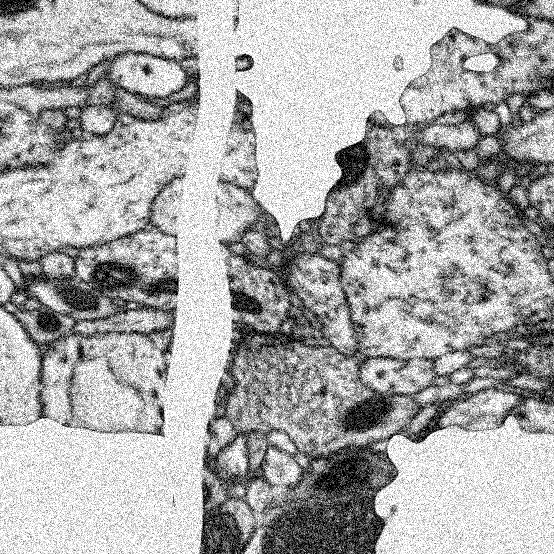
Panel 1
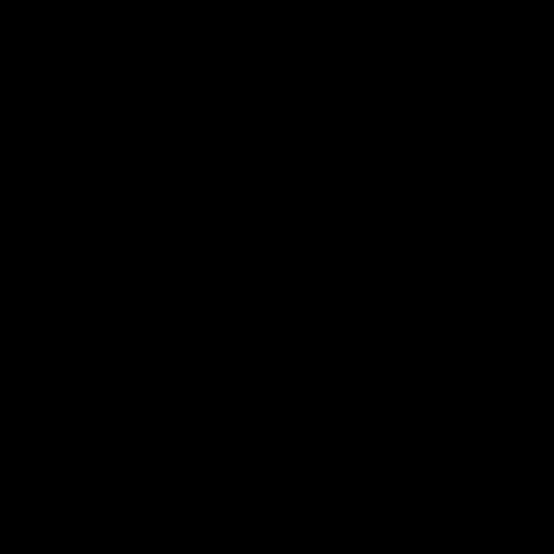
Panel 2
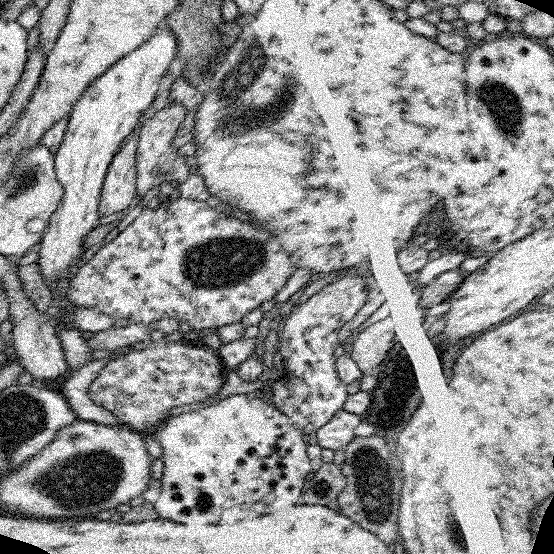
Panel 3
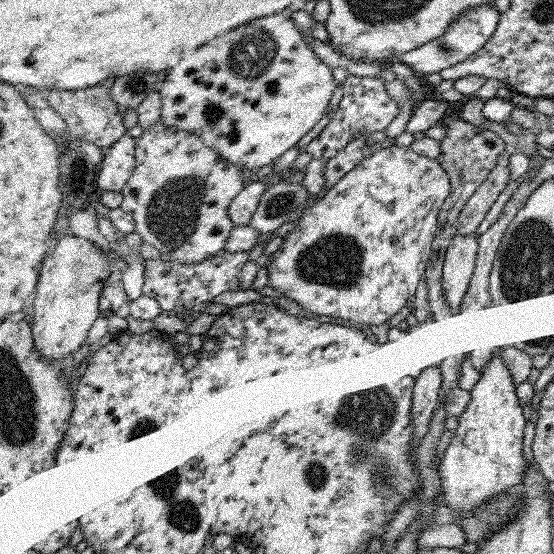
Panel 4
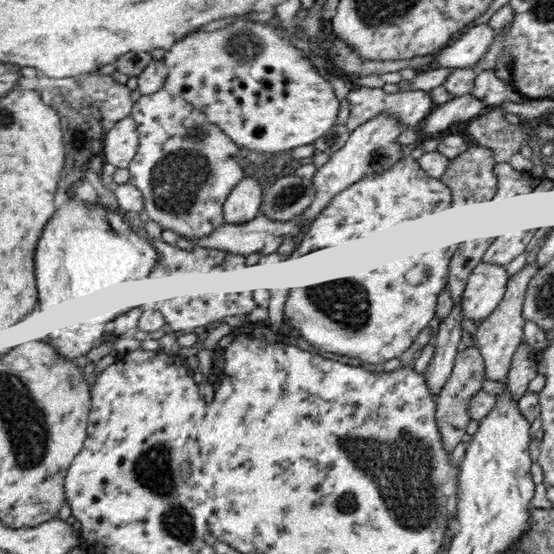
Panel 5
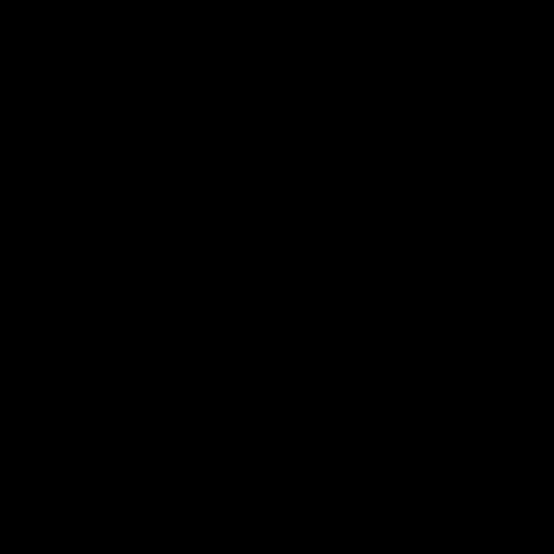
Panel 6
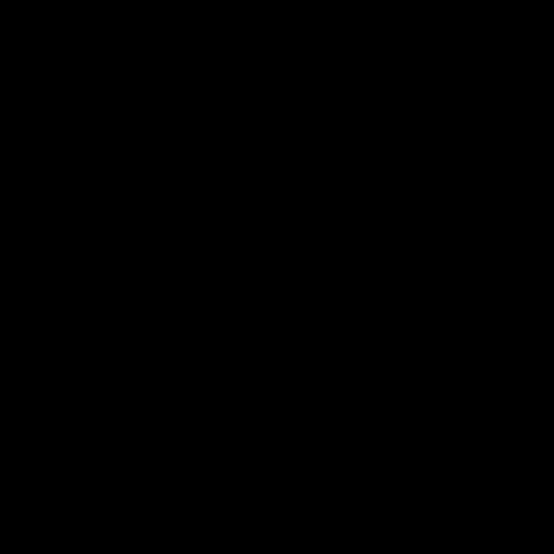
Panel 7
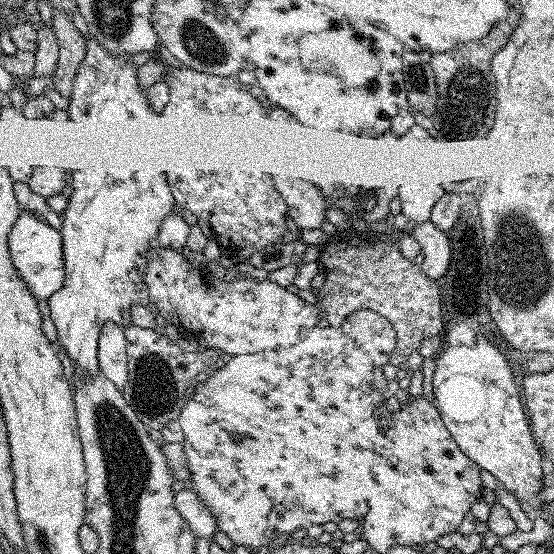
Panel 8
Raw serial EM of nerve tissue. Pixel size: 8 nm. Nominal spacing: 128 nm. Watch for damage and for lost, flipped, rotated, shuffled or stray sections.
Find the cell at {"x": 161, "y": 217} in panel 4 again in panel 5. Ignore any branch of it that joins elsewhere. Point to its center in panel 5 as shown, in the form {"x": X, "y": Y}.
{"x": 185, "y": 166}

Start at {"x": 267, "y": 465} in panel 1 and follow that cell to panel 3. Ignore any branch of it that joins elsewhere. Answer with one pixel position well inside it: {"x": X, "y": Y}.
{"x": 369, "y": 349}

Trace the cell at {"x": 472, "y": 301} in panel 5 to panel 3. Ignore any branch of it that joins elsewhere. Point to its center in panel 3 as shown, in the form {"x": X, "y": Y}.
{"x": 117, "y": 188}

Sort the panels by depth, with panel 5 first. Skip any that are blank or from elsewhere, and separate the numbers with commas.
5, 4, 3, 8, 1

